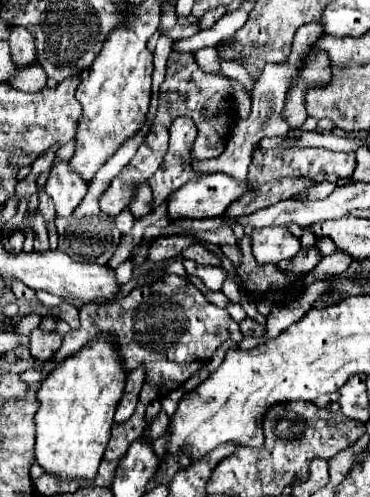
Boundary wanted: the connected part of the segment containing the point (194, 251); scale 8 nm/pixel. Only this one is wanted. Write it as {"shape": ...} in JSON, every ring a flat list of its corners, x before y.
{"shape":[[190,246,190,248,184,250,184,256,186,256,186,258,194,258,194,260,198,260,200,264,208,264,206,254,208,254,208,252,206,252,204,246]]}

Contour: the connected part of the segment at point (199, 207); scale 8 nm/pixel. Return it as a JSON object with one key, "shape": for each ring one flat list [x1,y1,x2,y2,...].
{"shape":[[208,174,200,180,190,180,184,186,180,186,176,192,172,192,166,198,166,206,168,206,168,218,170,222,178,222,182,218,214,218,224,214,224,210,228,208,230,202,234,202,236,198,240,198,248,188,234,180,228,174]]}

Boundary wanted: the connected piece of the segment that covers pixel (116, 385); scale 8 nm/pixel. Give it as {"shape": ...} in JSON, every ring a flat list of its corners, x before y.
{"shape":[[98,334,94,342,82,346,78,354,66,358,66,362,58,362,58,370,48,374,38,390,40,408,36,412,36,462,50,474,62,480,76,480,86,478,92,480,98,472,102,454,106,450,106,442,110,440,110,428,114,422,116,406,122,398,122,390,126,388,126,372,122,370,122,362,118,362,118,346,114,346,114,338,106,338,106,334]]}

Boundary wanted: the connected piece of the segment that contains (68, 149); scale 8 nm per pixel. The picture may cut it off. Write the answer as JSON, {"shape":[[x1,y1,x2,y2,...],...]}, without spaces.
{"shape":[[73,138,68,143,61,146,61,148,56,153,52,166,54,166,54,164,59,164,62,162,62,160,70,160,70,158,73,156,75,145,76,139]]}

